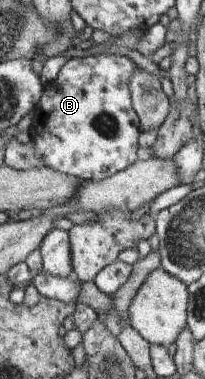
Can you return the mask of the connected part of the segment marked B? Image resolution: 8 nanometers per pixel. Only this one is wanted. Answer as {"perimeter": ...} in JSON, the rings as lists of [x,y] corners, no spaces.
{"perimeter":[[[97,54],[94,56],[86,56],[85,58],[71,58],[61,68],[57,74],[57,78],[47,83],[41,88],[41,97],[34,107],[34,114],[32,115],[32,127],[35,132],[35,137],[32,140],[33,153],[35,158],[39,158],[44,167],[51,169],[53,172],[58,172],[63,176],[73,176],[83,181],[97,181],[111,177],[115,172],[124,170],[127,166],[130,166],[136,160],[136,150],[138,148],[137,138],[139,136],[138,131],[138,119],[135,112],[132,110],[130,102],[129,88],[127,86],[127,78],[133,74],[136,70],[136,65],[133,64],[129,58],[125,56],[108,56],[105,54]]]}

